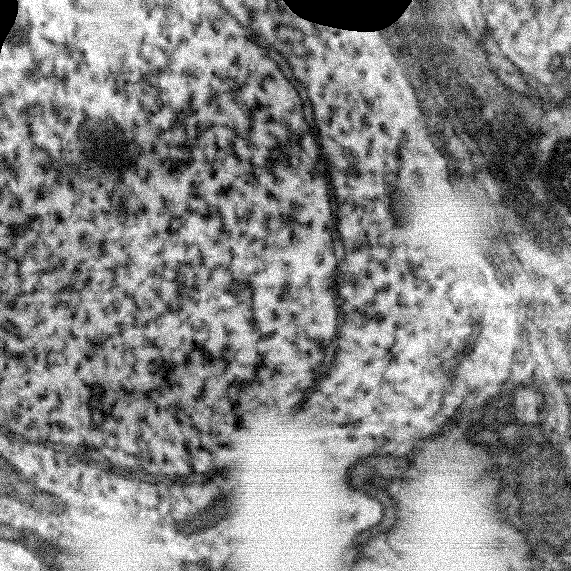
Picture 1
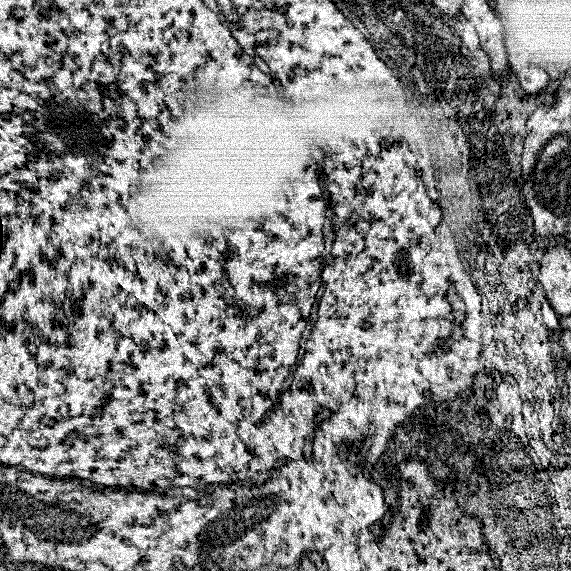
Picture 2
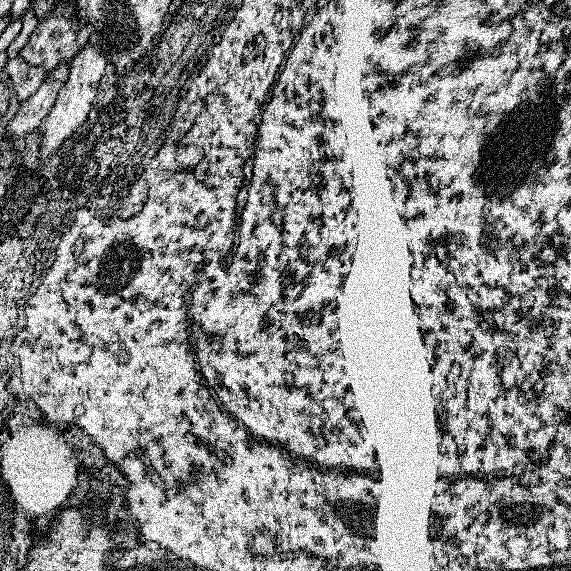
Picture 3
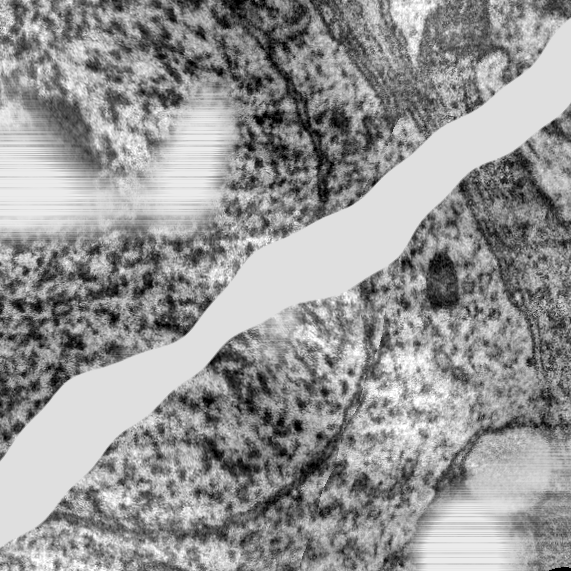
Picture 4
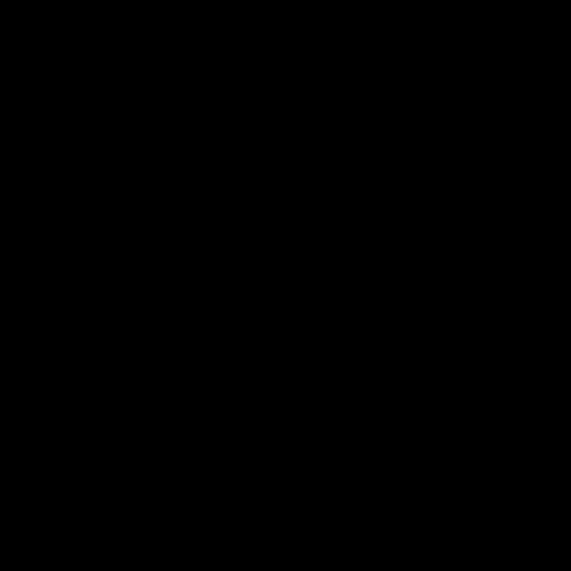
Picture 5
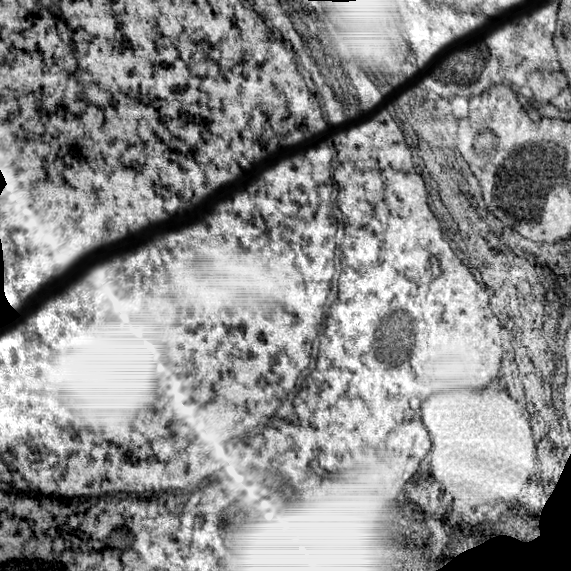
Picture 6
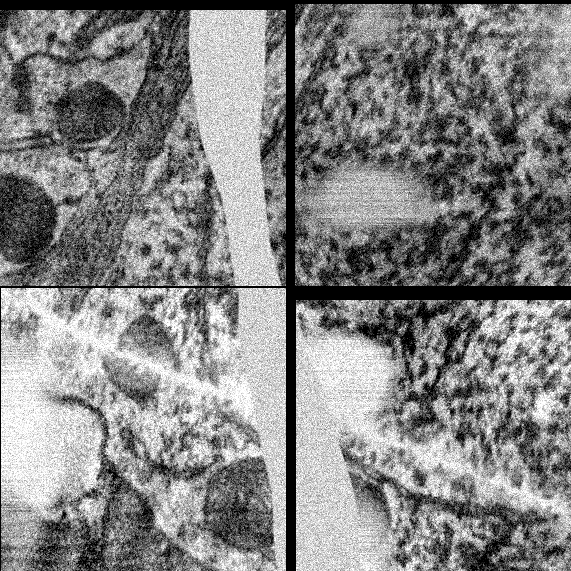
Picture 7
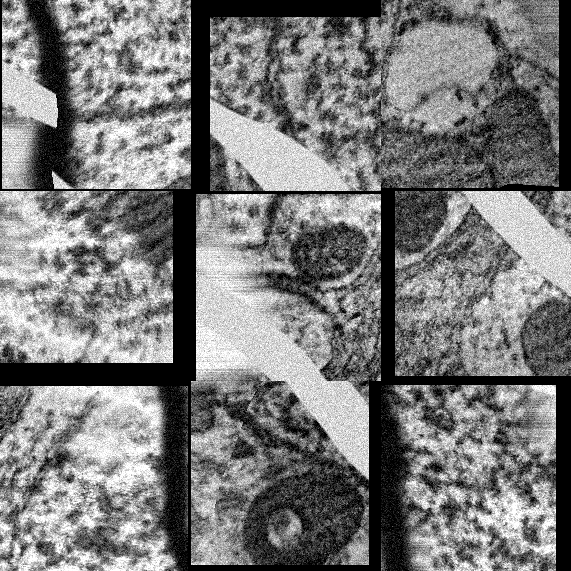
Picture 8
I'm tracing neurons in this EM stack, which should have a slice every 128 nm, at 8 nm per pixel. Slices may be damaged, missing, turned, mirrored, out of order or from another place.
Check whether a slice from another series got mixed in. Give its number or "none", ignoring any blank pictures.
none

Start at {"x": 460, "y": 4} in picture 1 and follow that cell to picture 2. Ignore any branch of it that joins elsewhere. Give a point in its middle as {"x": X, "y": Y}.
{"x": 476, "y": 10}

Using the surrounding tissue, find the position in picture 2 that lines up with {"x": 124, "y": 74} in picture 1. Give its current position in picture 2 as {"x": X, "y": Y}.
{"x": 89, "y": 68}

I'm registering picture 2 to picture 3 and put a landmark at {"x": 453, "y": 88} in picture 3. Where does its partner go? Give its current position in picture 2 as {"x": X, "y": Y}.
{"x": 125, "y": 87}

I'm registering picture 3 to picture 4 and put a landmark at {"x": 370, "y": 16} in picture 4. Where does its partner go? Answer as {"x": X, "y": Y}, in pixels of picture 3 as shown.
{"x": 198, "y": 13}

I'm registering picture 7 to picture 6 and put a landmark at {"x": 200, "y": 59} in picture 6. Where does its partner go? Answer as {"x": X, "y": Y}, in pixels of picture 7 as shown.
{"x": 422, "y": 42}

